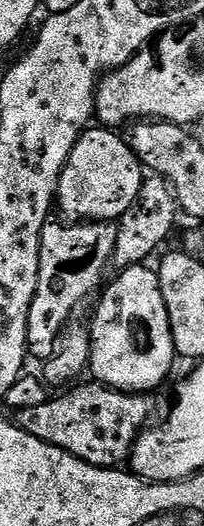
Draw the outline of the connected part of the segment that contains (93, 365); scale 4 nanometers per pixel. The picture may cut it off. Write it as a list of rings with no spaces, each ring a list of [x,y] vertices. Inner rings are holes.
[[[136,265],[121,269],[112,282],[105,287],[99,297],[98,308],[94,314],[92,324],[89,325],[91,334],[91,358],[89,369],[97,383],[108,388],[118,389],[120,392],[134,392],[146,394],[154,389],[157,380],[167,374],[173,362],[176,362],[173,334],[170,330],[169,312],[166,310],[165,299],[162,297],[159,273],[149,265]]]

